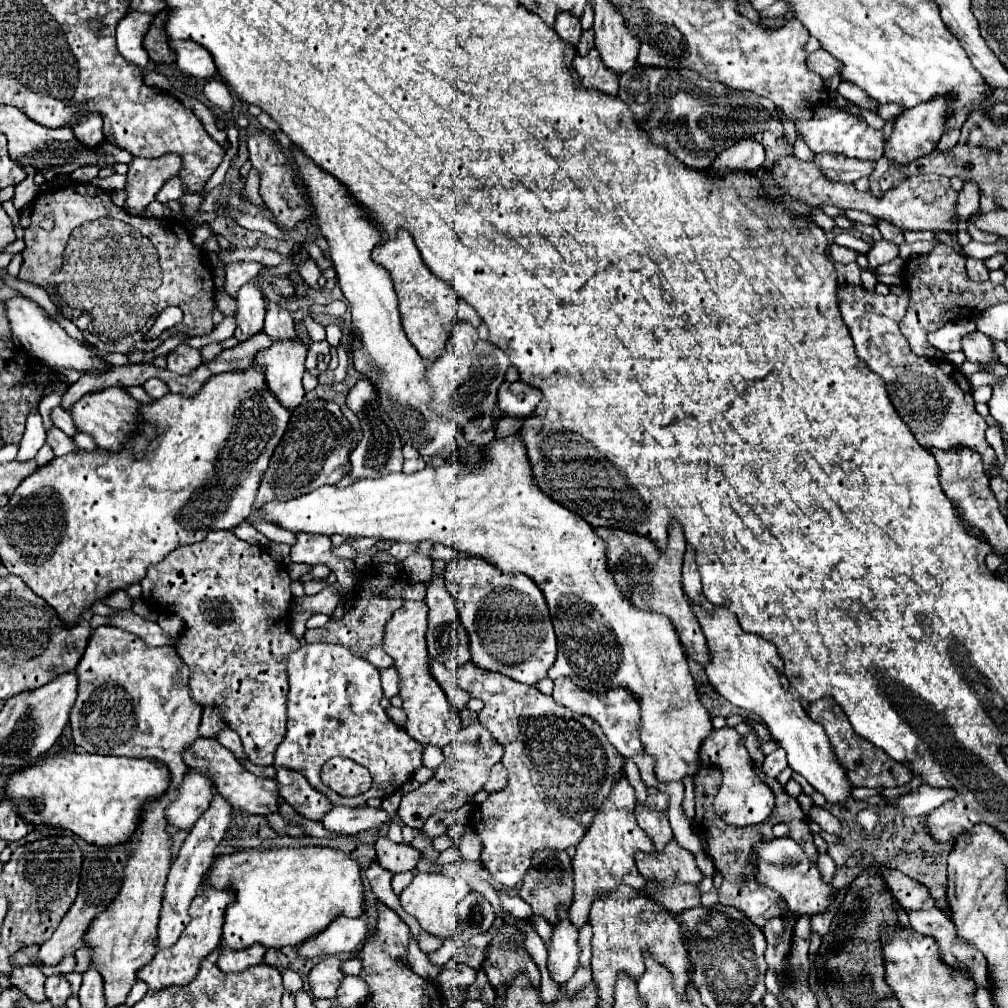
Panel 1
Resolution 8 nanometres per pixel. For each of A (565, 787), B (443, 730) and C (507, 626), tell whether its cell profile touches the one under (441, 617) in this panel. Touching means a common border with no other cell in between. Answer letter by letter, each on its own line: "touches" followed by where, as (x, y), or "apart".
A: touches (461, 665)
B: touches (426, 629)
C: touches (459, 616)

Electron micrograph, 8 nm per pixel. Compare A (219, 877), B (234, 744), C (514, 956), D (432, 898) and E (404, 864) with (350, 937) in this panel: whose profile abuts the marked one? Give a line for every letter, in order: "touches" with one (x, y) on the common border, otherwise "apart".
A: touches (327, 926)
B: apart
C: apart
D: apart
E: apart

